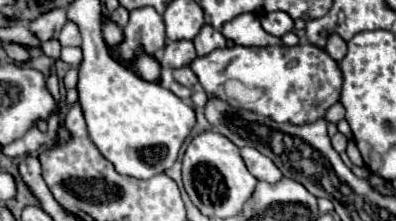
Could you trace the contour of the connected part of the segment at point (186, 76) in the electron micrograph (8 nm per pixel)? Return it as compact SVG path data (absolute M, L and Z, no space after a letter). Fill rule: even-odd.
M178 68L178 70L174 72L174 80L176 80L178 84L186 86L186 88L194 88L194 86L198 84L198 78L196 78L196 74L194 74L190 68Z

